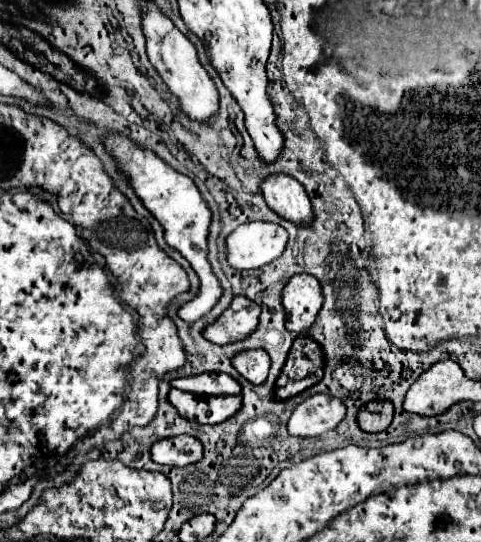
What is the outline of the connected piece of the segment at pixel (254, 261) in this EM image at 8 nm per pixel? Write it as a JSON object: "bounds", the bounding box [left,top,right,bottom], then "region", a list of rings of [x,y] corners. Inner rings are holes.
{"bounds":[227,221,287,269],"region":[[[253,221],[227,237],[227,261],[235,269],[259,269],[283,255],[287,231],[277,223]]]}

